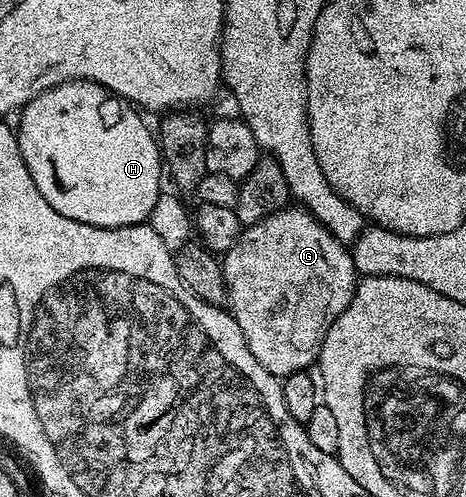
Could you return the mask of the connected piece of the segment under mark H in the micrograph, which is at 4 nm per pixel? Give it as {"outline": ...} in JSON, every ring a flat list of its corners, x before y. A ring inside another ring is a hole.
{"outline":[[85,79,68,81,46,89,19,112,16,140,38,193,62,217,95,227,130,227,147,223,154,201,162,193,162,156,157,136,144,124,145,116,127,99,110,94,105,87]]}

